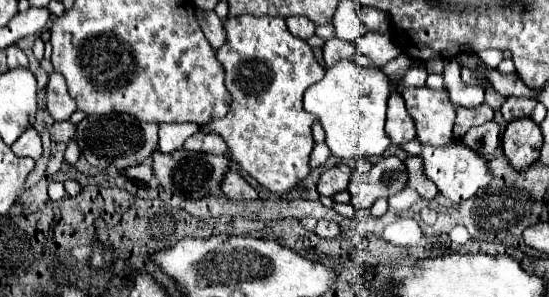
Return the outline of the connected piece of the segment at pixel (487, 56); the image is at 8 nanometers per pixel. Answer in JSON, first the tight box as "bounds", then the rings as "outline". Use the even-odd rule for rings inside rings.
{"bounds":[476,49,504,67],"outline":[[[486,49],[486,51],[478,51],[476,53],[486,65],[490,65],[490,67],[498,67],[498,63],[504,59],[502,57],[502,51],[498,51],[498,49]]]}

